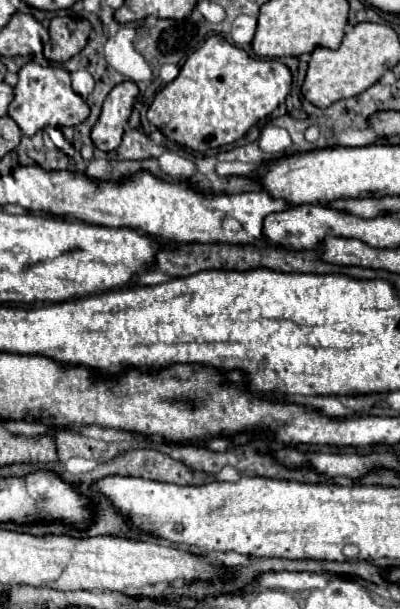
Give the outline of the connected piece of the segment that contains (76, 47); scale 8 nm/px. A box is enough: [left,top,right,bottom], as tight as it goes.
[43,18,91,62]

